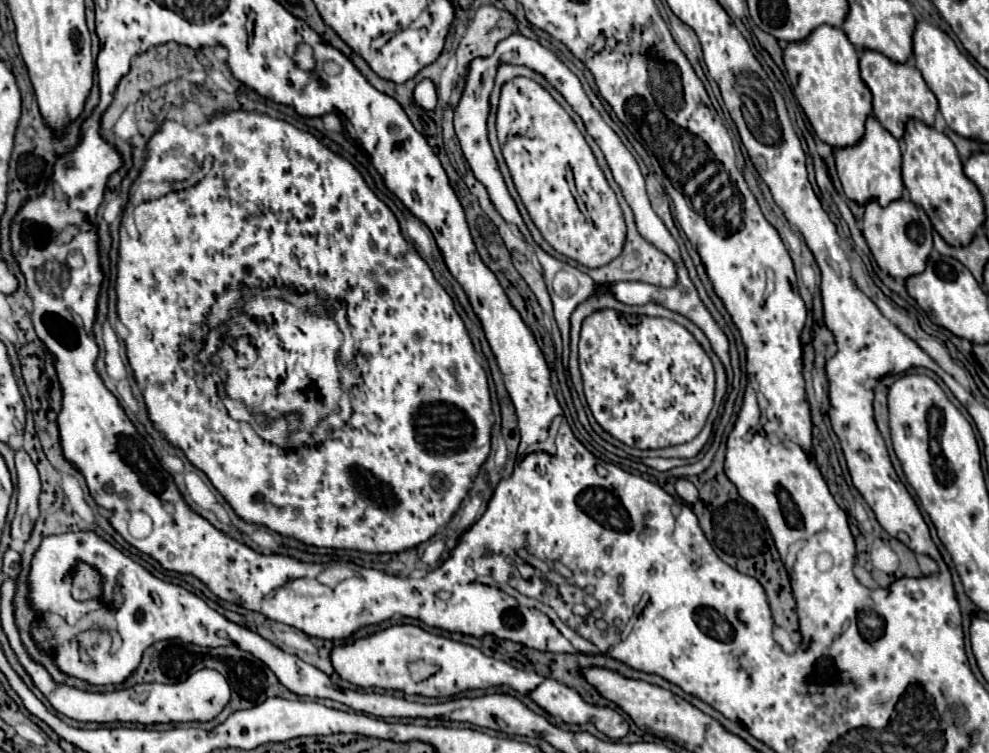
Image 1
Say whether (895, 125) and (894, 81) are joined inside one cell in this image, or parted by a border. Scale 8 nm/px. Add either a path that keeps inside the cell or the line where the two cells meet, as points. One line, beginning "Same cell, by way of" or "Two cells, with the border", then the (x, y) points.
Same cell, by way of (894, 103)

